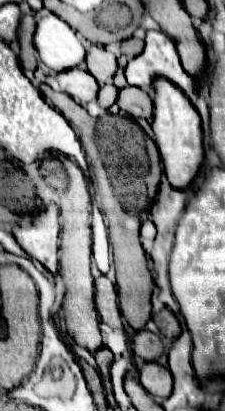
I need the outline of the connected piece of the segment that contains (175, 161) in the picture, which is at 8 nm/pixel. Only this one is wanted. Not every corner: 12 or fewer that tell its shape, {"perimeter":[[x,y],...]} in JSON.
{"perimeter":[[154,80],[154,140],[172,188],[204,162],[202,126],[190,100]]}

